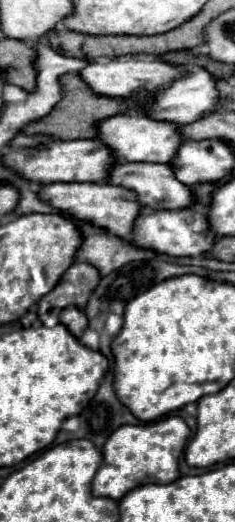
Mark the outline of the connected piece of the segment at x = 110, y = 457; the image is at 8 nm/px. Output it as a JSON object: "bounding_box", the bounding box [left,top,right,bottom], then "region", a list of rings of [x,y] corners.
{"bounding_box":[92,415,190,499],"region":[[[170,415],[144,425],[122,425],[116,429],[102,447],[104,463],[92,481],[96,497],[122,499],[130,489],[144,483],[170,483],[180,477],[178,459],[186,447],[190,429],[182,417]]]}

